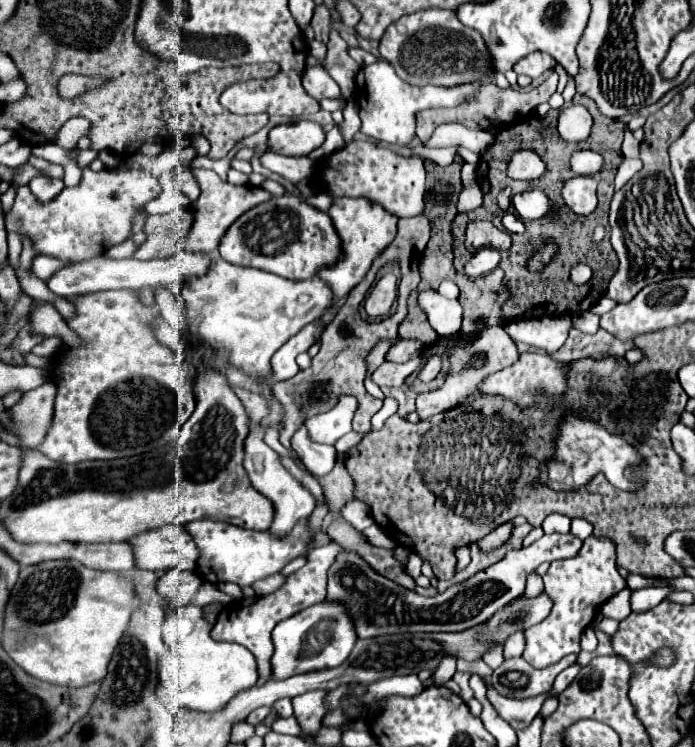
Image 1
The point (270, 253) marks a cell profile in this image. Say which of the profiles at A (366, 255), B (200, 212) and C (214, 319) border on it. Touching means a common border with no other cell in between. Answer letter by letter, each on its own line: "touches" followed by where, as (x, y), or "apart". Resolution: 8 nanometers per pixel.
A: touches (340, 242)
B: touches (238, 219)
C: touches (265, 270)

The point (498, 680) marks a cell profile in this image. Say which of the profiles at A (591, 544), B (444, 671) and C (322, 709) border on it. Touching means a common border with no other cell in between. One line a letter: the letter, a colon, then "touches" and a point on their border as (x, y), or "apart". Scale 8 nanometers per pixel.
A: touches (548, 665)
B: apart
C: apart

